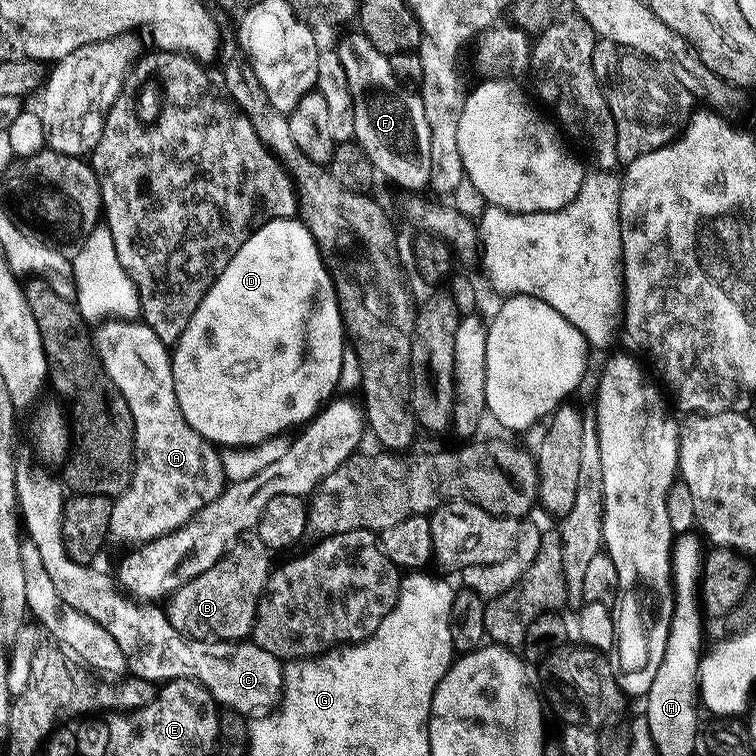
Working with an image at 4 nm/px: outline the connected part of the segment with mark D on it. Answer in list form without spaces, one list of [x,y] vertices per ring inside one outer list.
[[[299,219],[268,220],[261,228],[251,232],[242,242],[242,250],[230,258],[226,270],[210,286],[210,290],[202,298],[198,310],[190,318],[186,330],[174,345],[171,353],[172,373],[174,374],[174,394],[178,398],[178,406],[190,422],[190,426],[203,440],[211,444],[223,446],[225,449],[249,448],[266,440],[283,437],[287,428],[299,429],[308,423],[321,407],[333,399],[336,383],[340,380],[340,371],[344,368],[344,348],[346,352],[346,329],[340,316],[340,302],[336,297],[336,284],[324,259],[320,257],[320,247],[314,242],[308,227]]]

